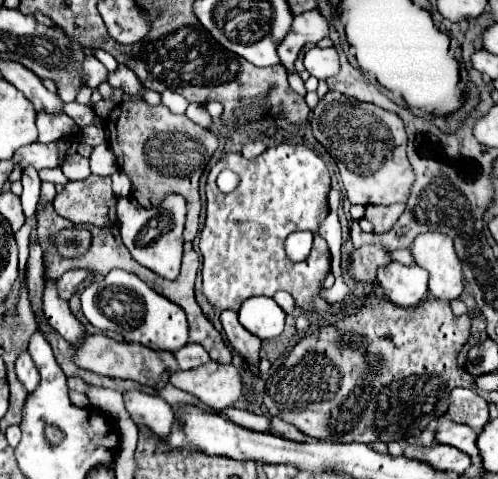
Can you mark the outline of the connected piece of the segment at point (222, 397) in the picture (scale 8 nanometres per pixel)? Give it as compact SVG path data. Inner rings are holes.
M209 360L193 370L179 370L169 380L173 386L197 396L205 406L221 412L233 406L243 392L239 368Z

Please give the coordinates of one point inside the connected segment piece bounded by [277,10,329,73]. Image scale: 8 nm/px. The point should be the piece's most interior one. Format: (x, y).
(311, 27)

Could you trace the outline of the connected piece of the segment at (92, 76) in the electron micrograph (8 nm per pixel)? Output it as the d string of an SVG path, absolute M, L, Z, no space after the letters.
M87 56L87 60L83 62L83 70L87 72L87 86L89 88L97 88L101 82L107 82L109 72L95 56Z

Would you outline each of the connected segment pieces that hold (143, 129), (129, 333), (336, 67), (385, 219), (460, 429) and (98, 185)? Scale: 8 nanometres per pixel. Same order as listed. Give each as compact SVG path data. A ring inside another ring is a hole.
M143 100L121 102L109 114L107 126L111 130L109 146L119 158L119 168L131 180L131 196L137 198L145 208L159 204L167 192L179 192L187 196L187 224L185 240L193 242L199 230L201 214L201 196L199 196L199 178L217 150L217 136L211 130L205 130L191 122L187 116L171 114L167 106L149 106ZM123 154L123 166L121 166Z
M111 270L105 280L89 284L81 294L85 318L103 332L117 332L127 342L147 344L155 350L169 350L187 344L187 318L181 306L151 290L143 280L131 272Z
M315 46L305 54L305 68L311 76L315 76L319 80L331 78L341 70L339 54L335 48L317 48Z
M391 204L391 206L367 206L365 218L373 222L375 232L389 232L393 224L403 214L405 204Z
M441 418L439 426L437 426L437 442L439 444L449 444L459 448L461 452L473 456L479 456L479 448L477 448L477 432L467 426L467 424L457 424L453 420Z
M91 174L83 182L69 182L61 194L57 194L53 208L59 216L71 220L73 224L93 224L99 228L115 224L115 204L117 196L111 190L111 178Z

